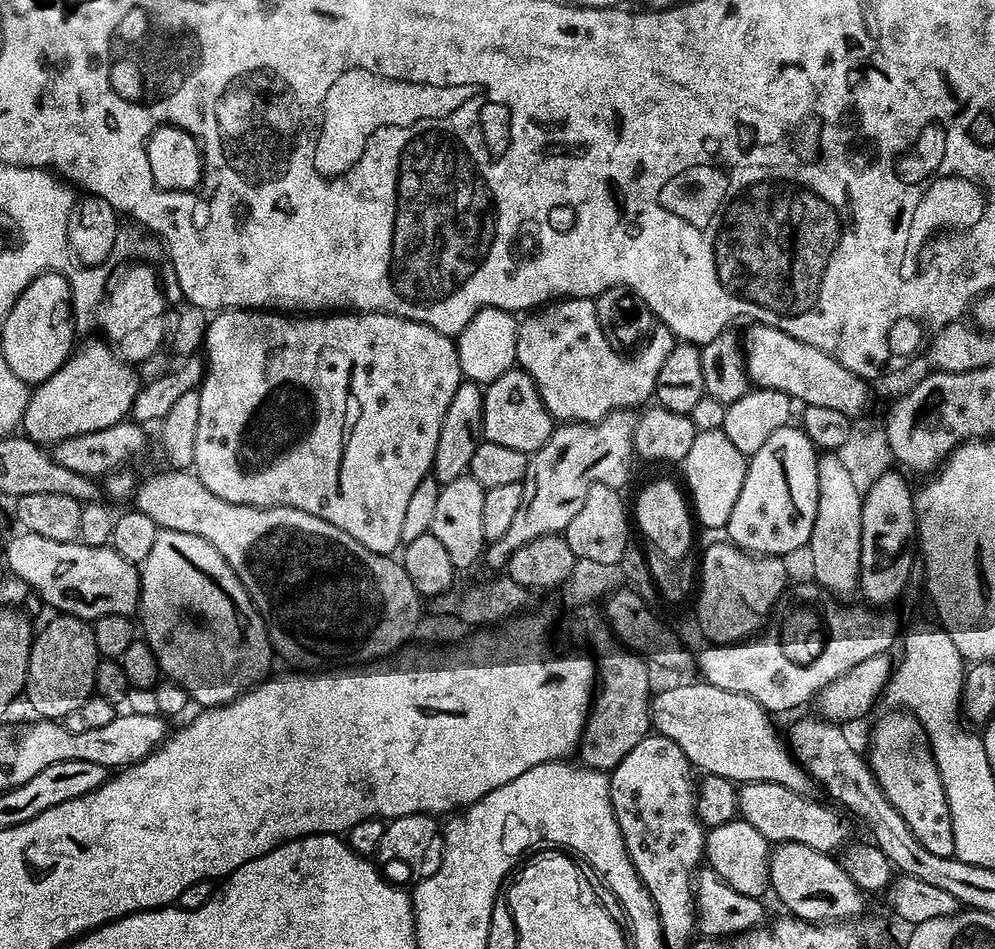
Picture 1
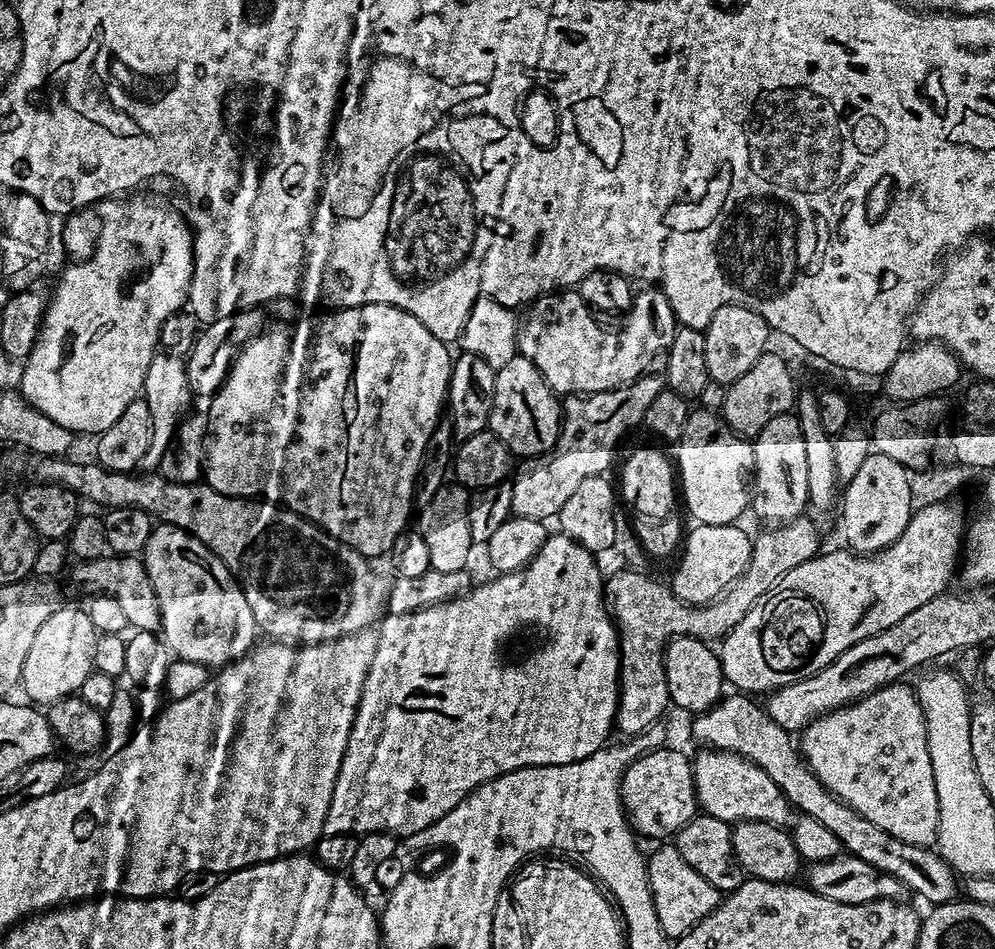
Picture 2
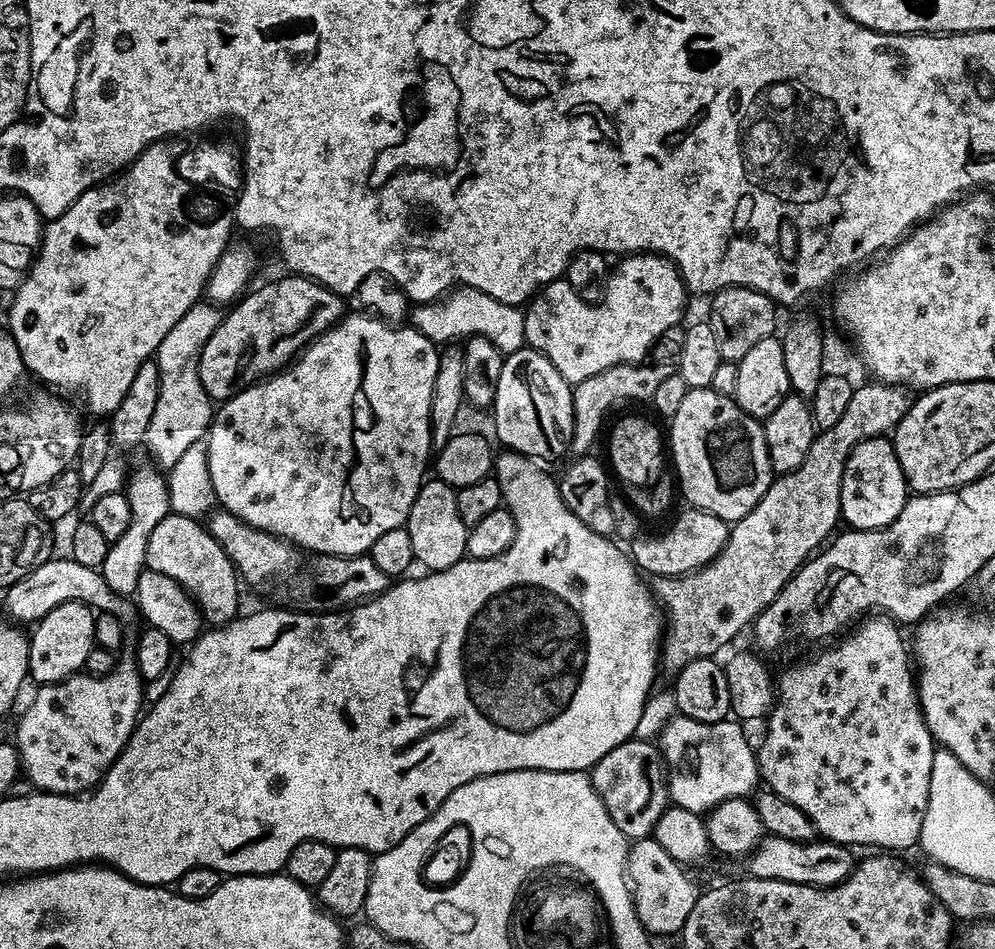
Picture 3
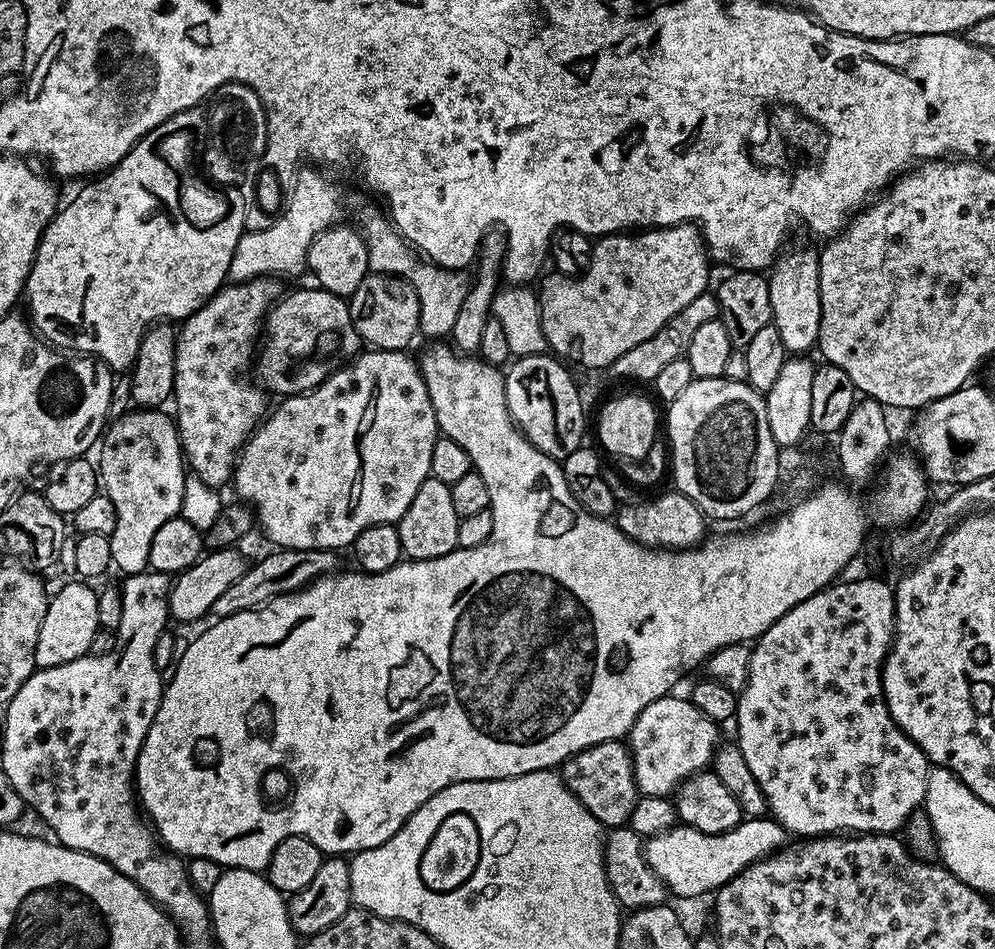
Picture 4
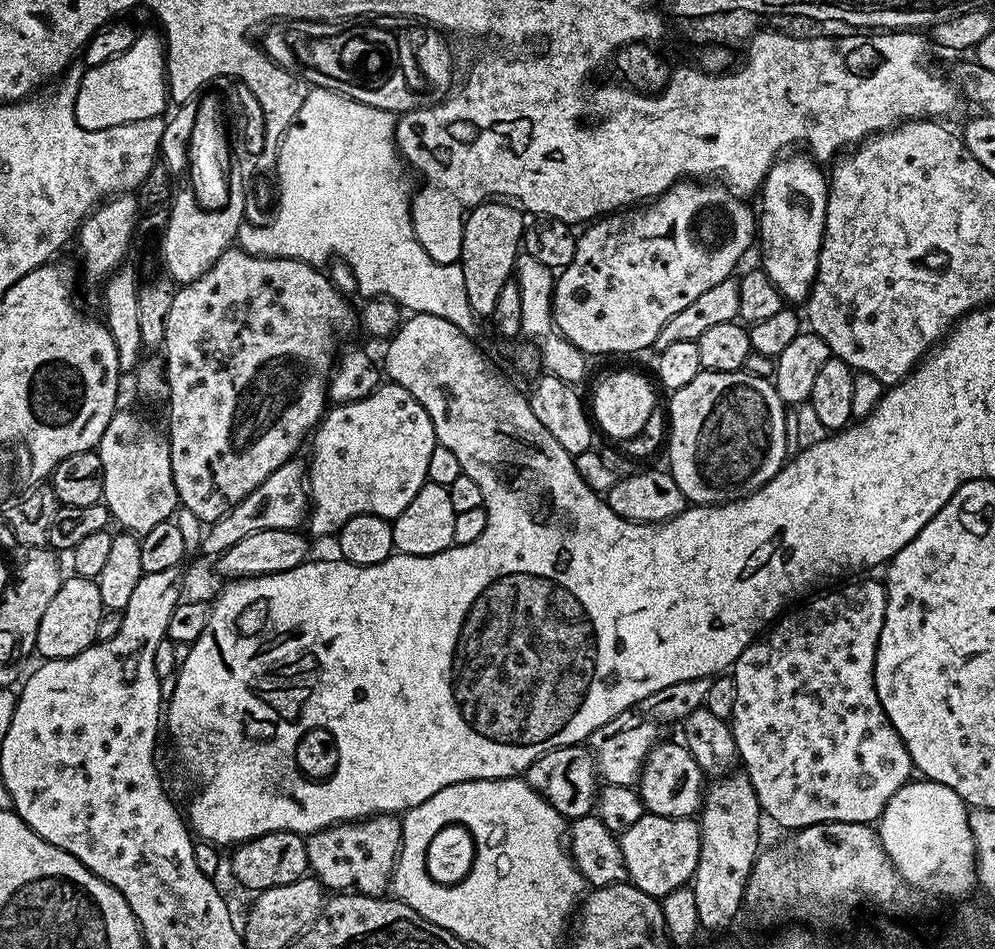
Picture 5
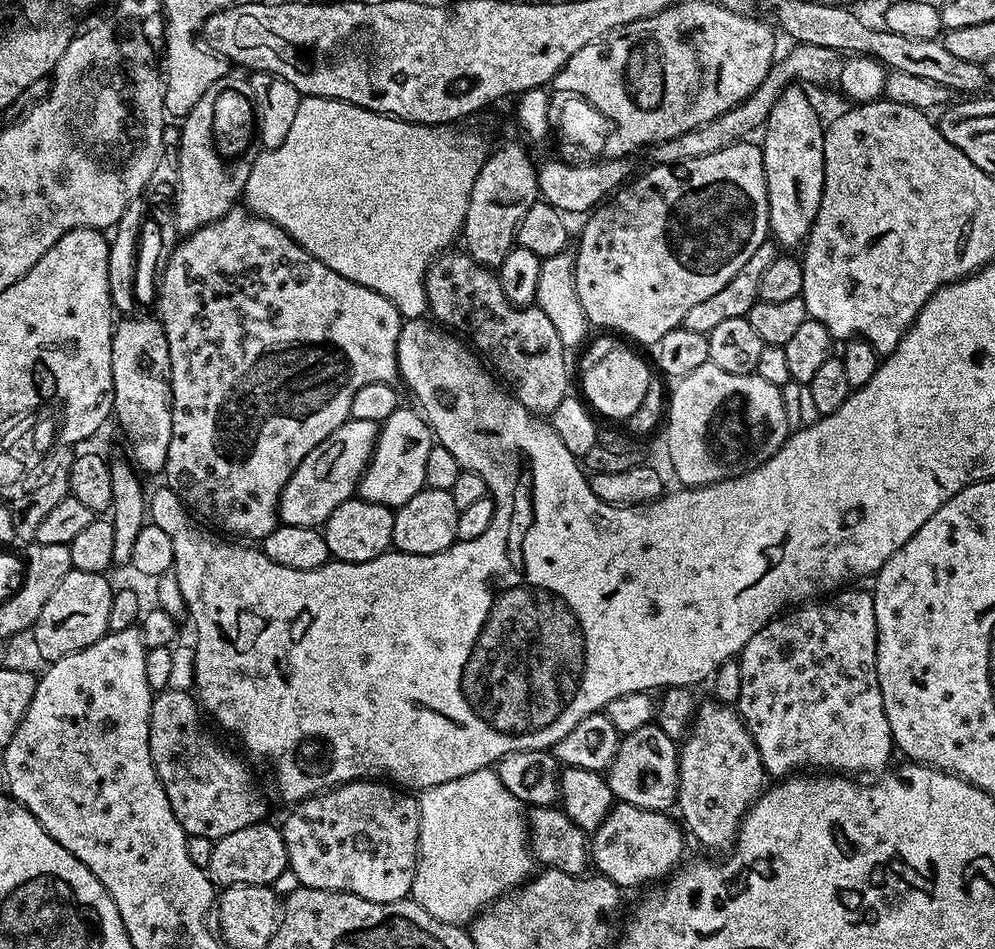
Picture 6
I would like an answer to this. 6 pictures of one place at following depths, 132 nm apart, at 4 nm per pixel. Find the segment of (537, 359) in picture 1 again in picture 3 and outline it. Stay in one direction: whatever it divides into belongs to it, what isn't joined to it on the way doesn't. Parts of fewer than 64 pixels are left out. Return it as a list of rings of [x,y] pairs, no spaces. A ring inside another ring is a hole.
[[[628,254],[621,260],[624,261],[617,268],[615,265],[609,271],[608,285],[600,303],[584,303],[584,299],[568,285],[567,279],[561,278],[551,280],[523,309],[524,338],[527,347],[535,348],[543,356],[550,358],[558,374],[562,374],[562,378],[566,378],[573,386],[619,364],[641,363],[651,353],[656,339],[666,330],[681,323],[680,315],[684,312],[686,289],[683,278],[676,271],[676,265],[668,257],[655,254]]]

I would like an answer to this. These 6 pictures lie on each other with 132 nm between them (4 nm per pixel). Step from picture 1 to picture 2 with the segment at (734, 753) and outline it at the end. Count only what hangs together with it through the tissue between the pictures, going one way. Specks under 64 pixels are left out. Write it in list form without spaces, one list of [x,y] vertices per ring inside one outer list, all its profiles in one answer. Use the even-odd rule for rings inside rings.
[[[748,694],[725,695],[709,712],[701,712],[695,717],[692,732],[700,746],[718,748],[721,752],[736,752],[747,760],[766,770],[770,778],[774,778],[782,794],[797,813],[822,822],[826,830],[838,838],[841,849],[847,855],[862,858],[862,862],[870,862],[879,872],[890,874],[902,882],[909,893],[929,900],[929,905],[949,904],[958,896],[958,874],[944,861],[939,851],[932,848],[914,846],[910,842],[902,842],[894,838],[894,834],[886,834],[886,830],[874,826],[858,810],[846,806],[810,770],[810,766],[800,755],[800,749],[793,733],[787,732],[763,707],[755,704]]]

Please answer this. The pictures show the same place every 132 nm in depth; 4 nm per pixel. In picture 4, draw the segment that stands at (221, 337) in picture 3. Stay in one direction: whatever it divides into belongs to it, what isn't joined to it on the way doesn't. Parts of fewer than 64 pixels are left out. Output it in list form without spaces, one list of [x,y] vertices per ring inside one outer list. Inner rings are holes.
[[[319,286],[296,288],[293,292],[285,291],[268,309],[268,315],[262,325],[262,343],[254,356],[254,380],[265,393],[273,397],[301,396],[302,393],[317,388],[330,373],[336,371],[349,358],[359,356],[361,351],[362,341],[354,328],[353,319],[350,318],[348,300],[345,297],[335,296]]]

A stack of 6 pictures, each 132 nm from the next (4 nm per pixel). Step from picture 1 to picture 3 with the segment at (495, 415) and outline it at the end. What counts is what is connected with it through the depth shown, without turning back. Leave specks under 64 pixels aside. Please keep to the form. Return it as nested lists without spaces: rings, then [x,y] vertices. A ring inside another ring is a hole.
[[[523,347],[517,352],[507,353],[504,357],[502,374],[498,374],[498,390],[490,409],[491,415],[496,415],[495,439],[504,443],[503,447],[510,452],[520,452],[537,461],[556,460],[565,451],[569,451],[574,430],[574,402],[572,401],[573,385],[568,383],[562,374],[542,353],[535,348]]]

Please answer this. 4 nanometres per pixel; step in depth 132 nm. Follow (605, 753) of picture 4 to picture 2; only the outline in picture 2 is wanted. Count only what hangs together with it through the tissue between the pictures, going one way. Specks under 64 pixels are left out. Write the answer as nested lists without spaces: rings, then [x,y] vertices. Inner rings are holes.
[[[671,746],[652,749],[640,756],[628,765],[620,779],[620,802],[639,837],[656,838],[658,842],[673,837],[699,809],[691,759]]]

